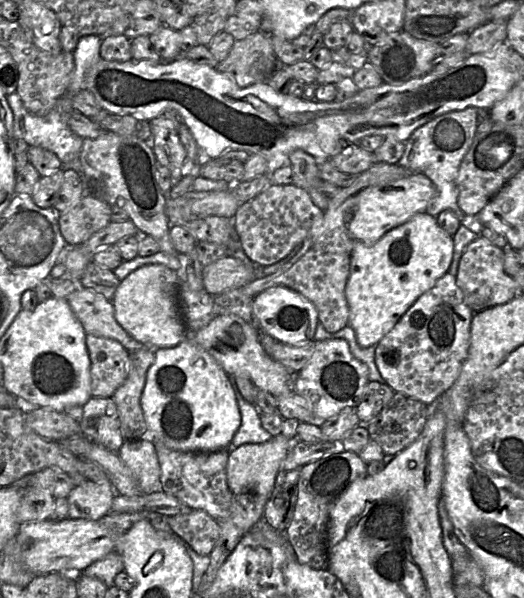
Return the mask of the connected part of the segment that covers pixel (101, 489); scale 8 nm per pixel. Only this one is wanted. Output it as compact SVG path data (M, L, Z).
M85 479L67 496L68 516L74 519L100 520L110 513L115 489L111 481L98 483Z

